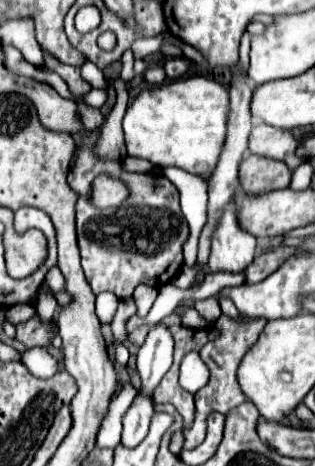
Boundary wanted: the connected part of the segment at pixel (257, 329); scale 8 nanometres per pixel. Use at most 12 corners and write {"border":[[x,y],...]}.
{"border":[[222,314],[216,340],[200,350],[210,380],[196,392],[184,448],[206,436],[210,412],[244,404],[236,370],[266,318]]}

